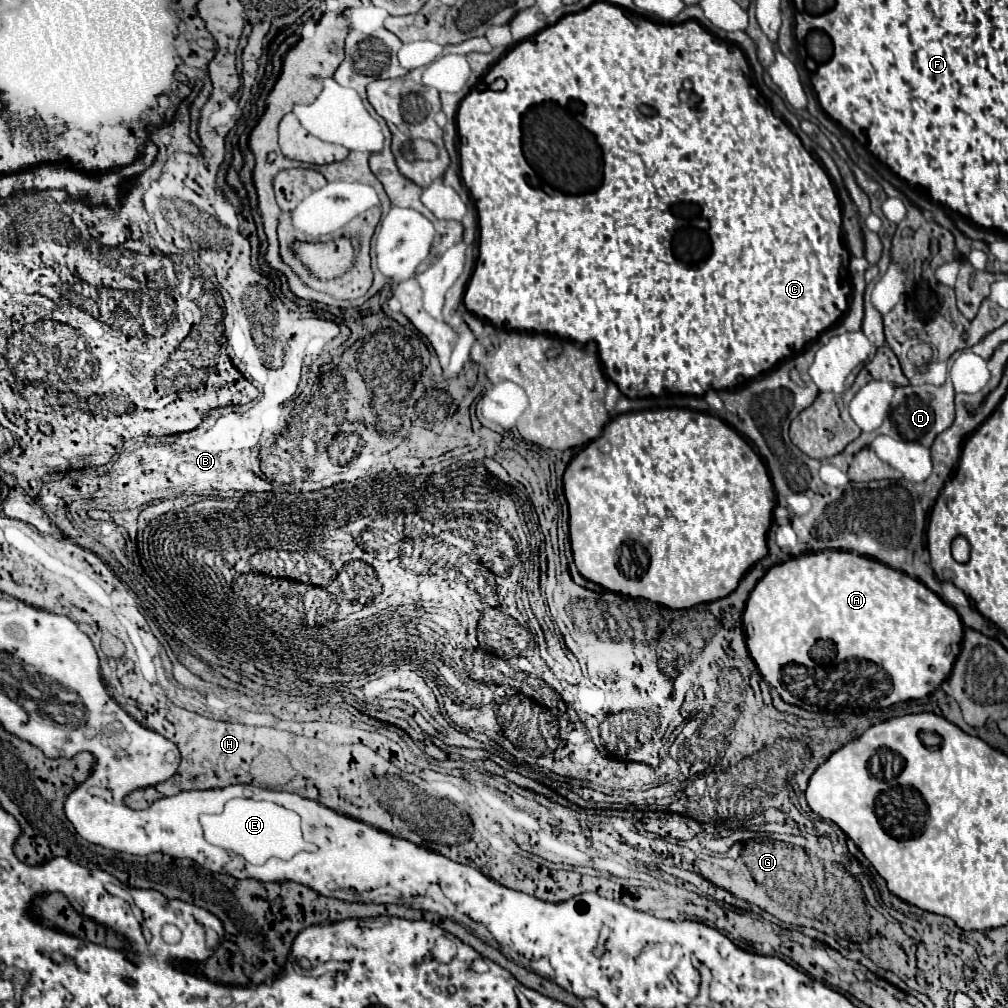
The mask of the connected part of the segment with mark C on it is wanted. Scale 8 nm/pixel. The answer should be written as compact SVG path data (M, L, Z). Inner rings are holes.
M594 2L582 12L576 14L566 14L562 16L554 26L544 28L536 36L530 36L516 44L512 50L508 50L496 64L490 68L478 82L476 86L468 92L468 96L462 100L460 110L458 110L458 136L460 136L460 176L464 184L468 186L476 210L478 210L478 222L480 222L480 244L478 244L478 262L476 270L470 278L470 284L466 288L464 304L466 310L490 320L494 326L502 330L526 330L526 332L544 332L544 334L554 334L560 338L572 338L574 342L586 344L586 342L596 342L598 346L598 356L604 364L606 376L620 388L620 392L628 398L648 398L648 396L660 396L660 394L694 394L694 396L704 396L708 390L730 390L734 386L746 386L754 376L774 368L782 360L794 358L794 354L800 354L812 340L816 340L824 330L828 330L848 308L848 292L850 292L850 280L848 280L848 260L850 254L846 250L844 238L842 238L842 208L838 202L838 196L834 192L834 186L826 174L826 170L814 160L814 156L804 150L800 138L790 130L790 126L778 118L770 104L760 96L752 70L746 62L744 52L734 44L726 42L714 34L710 34L706 28L702 28L696 20L686 20L682 24L664 24L664 22L654 22L648 20L636 12L624 10L620 6L608 4L608 2ZM496 78L506 80L504 90L490 90L486 88L486 82L494 82ZM696 94L696 100L682 100L680 96L692 96Z

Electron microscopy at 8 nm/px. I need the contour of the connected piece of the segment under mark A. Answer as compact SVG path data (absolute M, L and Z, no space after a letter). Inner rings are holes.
M848 550L810 552L772 566L750 592L742 626L748 652L762 678L784 702L810 712L850 714L886 708L934 692L948 678L964 634L958 612L920 580Z

